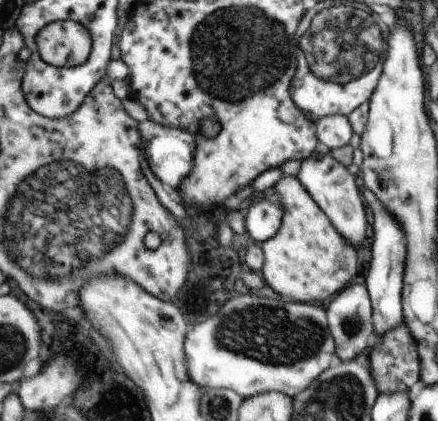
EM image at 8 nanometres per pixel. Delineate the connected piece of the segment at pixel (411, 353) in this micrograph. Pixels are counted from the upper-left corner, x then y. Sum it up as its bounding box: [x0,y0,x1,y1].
[367,324,420,393]

